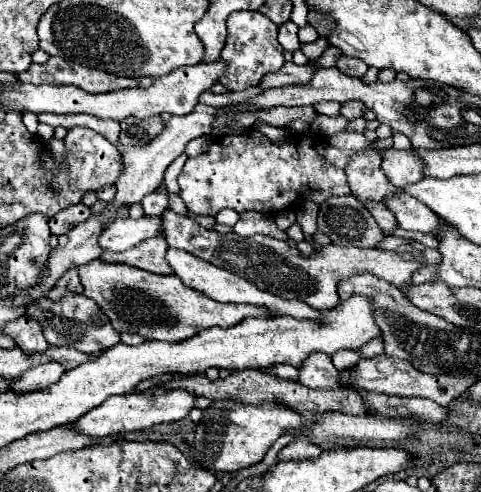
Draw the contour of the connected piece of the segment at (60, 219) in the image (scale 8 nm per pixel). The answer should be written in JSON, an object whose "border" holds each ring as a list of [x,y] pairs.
{"border":[[[75,204],[75,206],[69,206],[61,212],[57,212],[51,220],[49,220],[49,228],[55,236],[61,236],[61,234],[67,234],[75,224],[87,220],[87,216],[91,216],[91,210],[85,206],[85,204]]]}

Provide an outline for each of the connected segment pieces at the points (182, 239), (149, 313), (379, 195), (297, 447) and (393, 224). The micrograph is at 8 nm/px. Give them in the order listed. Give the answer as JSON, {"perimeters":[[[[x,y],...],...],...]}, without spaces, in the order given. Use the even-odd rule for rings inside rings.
{"perimeters":[[[[171,208],[163,212],[163,226],[167,230],[167,244],[175,246],[179,250],[191,252],[197,258],[211,262],[227,272],[235,272],[237,276],[243,276],[245,280],[251,280],[259,290],[271,292],[285,300],[303,300],[315,310],[331,310],[337,306],[337,282],[355,274],[355,272],[373,272],[373,276],[383,278],[395,286],[409,284],[411,274],[423,266],[439,264],[443,260],[441,252],[437,248],[425,248],[419,258],[405,260],[399,252],[379,250],[379,248],[357,248],[357,246],[335,246],[329,244],[321,252],[313,252],[311,256],[301,256],[297,248],[287,246],[287,242],[255,234],[249,238],[243,238],[235,232],[219,234],[215,230],[201,228],[193,218],[185,218],[175,214]],[[363,250],[363,252],[357,252]]],[[[99,258],[91,260],[91,264],[79,266],[79,278],[85,296],[99,304],[117,332],[139,334],[145,340],[181,342],[211,326],[229,328],[247,316],[271,316],[265,306],[217,302],[199,290],[187,288],[175,274],[161,276],[127,264],[103,264]]],[[[355,156],[351,164],[347,164],[347,180],[351,194],[361,202],[387,202],[389,198],[399,194],[387,176],[381,170],[381,156]]],[[[291,442],[279,452],[279,460],[311,460],[321,456],[323,448],[307,442]]],[[[367,204],[369,212],[373,214],[373,218],[377,220],[377,224],[385,230],[385,232],[393,232],[397,226],[397,220],[395,220],[395,214],[389,210],[389,208],[379,208],[379,204]]]]}

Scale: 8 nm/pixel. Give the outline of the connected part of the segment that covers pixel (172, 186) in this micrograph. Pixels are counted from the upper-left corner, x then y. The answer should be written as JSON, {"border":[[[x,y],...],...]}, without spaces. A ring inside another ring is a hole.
{"border":[[[183,152],[183,154],[181,154],[179,158],[175,158],[175,160],[173,160],[173,164],[167,168],[167,172],[165,172],[165,186],[167,186],[167,190],[169,190],[169,192],[175,192],[175,194],[179,194],[177,174],[181,172],[181,168],[183,168],[185,160],[187,160],[187,154]]]}

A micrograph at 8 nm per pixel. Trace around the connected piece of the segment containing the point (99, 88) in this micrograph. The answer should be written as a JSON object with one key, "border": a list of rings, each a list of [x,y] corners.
{"border":[[[49,58],[43,66],[33,64],[27,72],[21,72],[17,78],[31,84],[73,84],[91,94],[139,86],[139,80],[135,78],[117,78],[81,64],[71,64],[63,58]]]}

